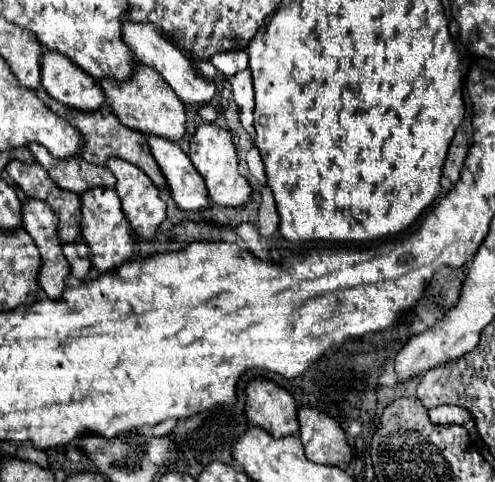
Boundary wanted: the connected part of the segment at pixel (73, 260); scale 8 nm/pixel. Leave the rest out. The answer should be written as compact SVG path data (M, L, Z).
M85 240L75 244L65 244L63 254L71 264L71 274L79 280L85 280L91 274L91 250Z

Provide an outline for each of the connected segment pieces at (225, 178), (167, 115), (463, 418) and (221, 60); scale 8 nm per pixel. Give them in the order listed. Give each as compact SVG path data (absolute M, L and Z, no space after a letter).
M207 122L197 126L197 132L191 140L189 158L191 158L193 166L199 170L199 174L205 178L207 192L209 192L209 198L213 200L213 204L245 206L249 202L253 190L247 182L247 178L241 176L241 172L239 172L239 160L237 160L237 152L235 152L235 144L233 144L233 134L229 130L225 130L219 124L207 124Z
M139 64L135 68L135 76L131 80L127 80L127 82L101 80L99 84L107 96L107 104L115 110L115 116L119 116L121 124L125 124L133 130L141 130L149 136L167 138L173 142L177 142L185 136L185 122L187 122L185 106L175 96L171 86L167 86L165 80L161 80L159 72L155 72L153 68Z
M439 406L429 410L429 418L433 424L459 424L463 428L467 428L467 432L471 434L473 440L479 440L479 432L475 426L475 420L471 416L471 412L467 412L467 408L461 406Z
M227 52L219 56L211 56L211 62L225 78L231 78L247 68L247 52Z

